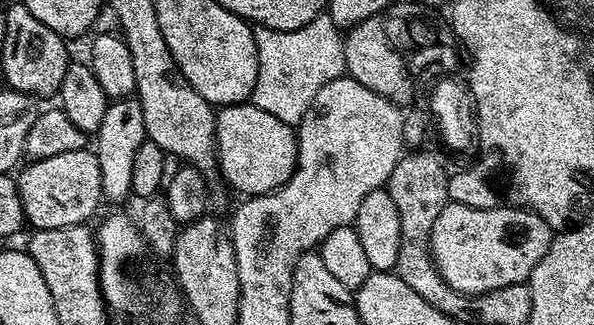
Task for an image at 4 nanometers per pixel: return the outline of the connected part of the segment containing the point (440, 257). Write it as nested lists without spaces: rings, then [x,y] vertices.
[[[451,203],[442,207],[438,217],[434,219],[428,246],[432,248],[432,264],[442,275],[442,279],[450,283],[450,287],[454,287],[454,291],[477,297],[480,293],[498,291],[498,287],[523,285],[527,282],[534,267],[538,267],[542,255],[546,255],[546,251],[551,247],[554,233],[537,213],[527,207],[519,208],[475,209]]]

